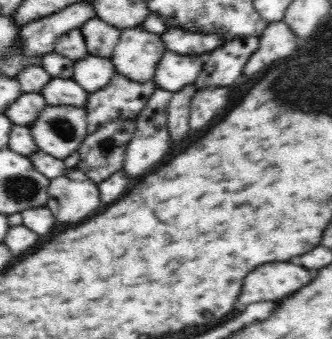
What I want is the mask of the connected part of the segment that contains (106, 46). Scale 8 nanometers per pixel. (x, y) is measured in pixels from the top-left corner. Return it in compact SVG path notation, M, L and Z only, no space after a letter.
M97 17L88 19L81 27L89 55L95 57L112 56L119 41L121 30Z

